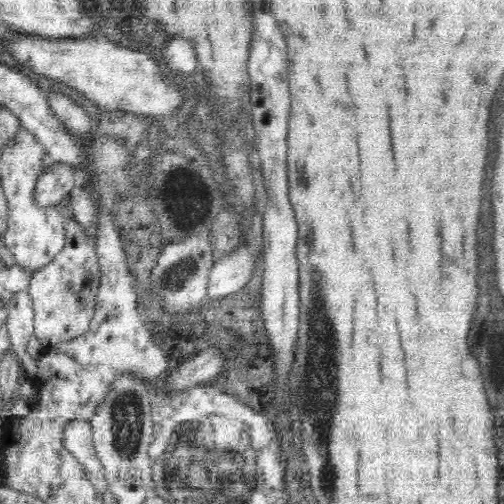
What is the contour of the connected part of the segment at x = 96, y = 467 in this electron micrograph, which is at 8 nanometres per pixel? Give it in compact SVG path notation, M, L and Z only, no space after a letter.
M89 419L70 420L64 426L62 444L65 450L70 451L78 463L82 464L90 483L103 495L108 489L108 478L105 476L102 461L92 445L92 439L92 426Z

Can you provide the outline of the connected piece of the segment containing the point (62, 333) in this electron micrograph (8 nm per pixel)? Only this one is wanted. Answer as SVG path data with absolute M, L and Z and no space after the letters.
M70 194L59 202L58 207L69 216L65 224L65 247L49 265L34 272L28 288L34 305L33 334L45 349L71 341L88 330L94 317L101 277L96 241L87 234L87 228L76 221L70 206Z

